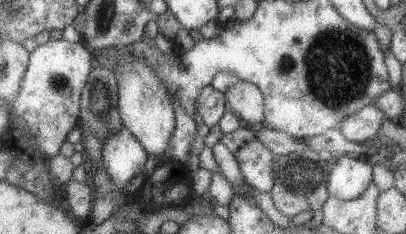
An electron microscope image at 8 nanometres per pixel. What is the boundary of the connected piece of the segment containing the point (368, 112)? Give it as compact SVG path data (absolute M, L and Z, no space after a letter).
M371 104L349 116L341 124L340 131L350 142L368 142L381 132L382 124L387 118L382 106Z

